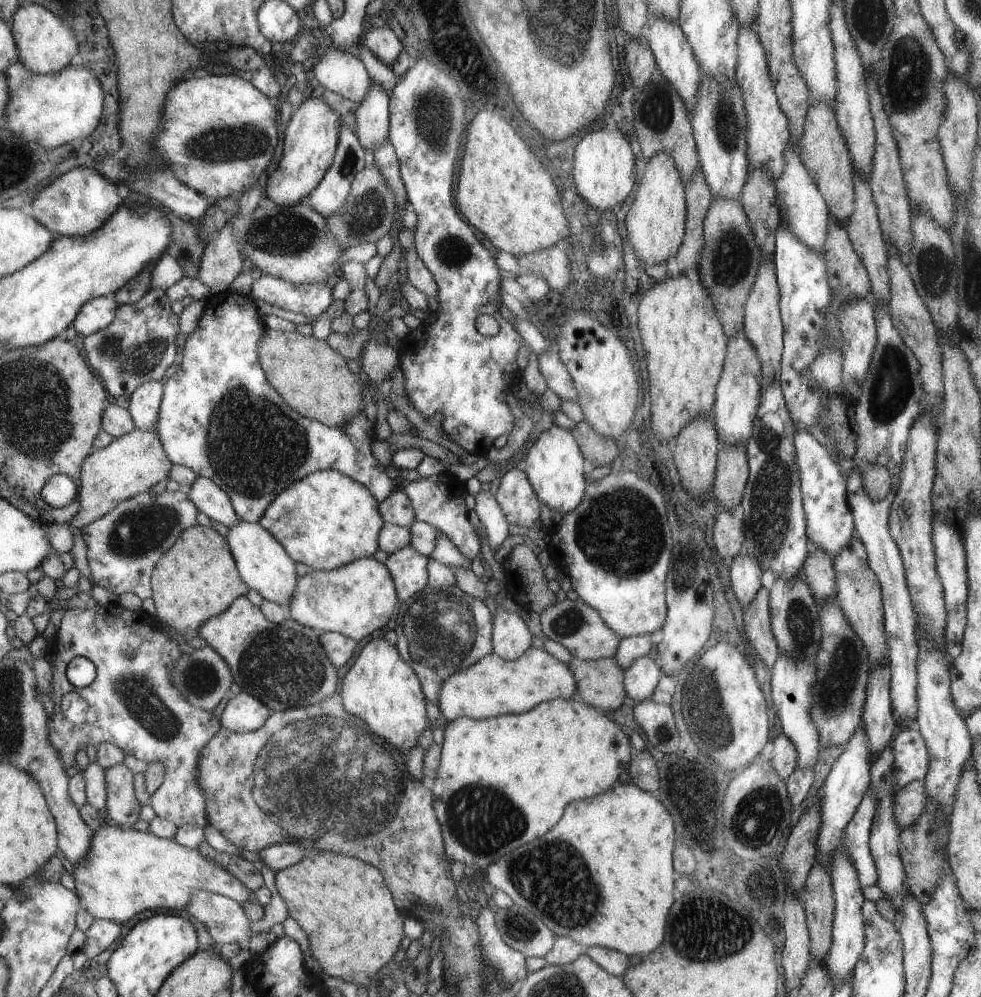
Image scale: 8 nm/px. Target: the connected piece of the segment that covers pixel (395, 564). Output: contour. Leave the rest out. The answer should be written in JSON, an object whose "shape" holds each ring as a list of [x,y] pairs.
{"shape":[[[411,546],[401,547],[387,555],[384,565],[392,575],[399,604],[415,596],[427,584],[428,560],[429,557],[421,556]]]}

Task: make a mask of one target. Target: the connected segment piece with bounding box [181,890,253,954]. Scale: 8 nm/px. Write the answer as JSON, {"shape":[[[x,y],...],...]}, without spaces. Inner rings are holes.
{"shape":[[[196,890],[181,909],[206,926],[213,942],[235,943],[243,954],[247,953],[253,933],[249,930],[250,920],[238,902],[217,893]]]}

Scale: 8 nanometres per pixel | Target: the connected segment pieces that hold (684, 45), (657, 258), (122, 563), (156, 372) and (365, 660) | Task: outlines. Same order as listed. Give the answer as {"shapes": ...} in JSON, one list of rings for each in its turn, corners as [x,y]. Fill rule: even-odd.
{"shapes":[[[[649,17],[649,36],[646,40],[651,49],[653,58],[656,59],[656,68],[659,75],[664,76],[667,81],[680,95],[684,107],[692,114],[698,100],[698,89],[701,86],[701,70],[692,53],[692,46],[689,46],[687,36],[680,26],[667,22],[659,17]]],[[[657,153],[646,162],[643,176],[639,180],[635,197],[625,218],[627,242],[641,262],[665,263],[669,258],[673,258],[682,244],[683,222],[686,220],[681,181],[680,171],[676,169],[668,153]]],[[[182,488],[178,491],[165,489],[156,495],[147,490],[128,498],[104,517],[82,527],[81,534],[87,546],[92,580],[119,596],[133,593],[141,600],[151,597],[151,576],[156,562],[183,530],[197,524],[197,512],[196,506]]],[[[149,289],[133,304],[120,305],[116,310],[116,320],[107,328],[84,338],[84,349],[93,370],[114,398],[130,397],[137,386],[149,381],[159,381],[163,372],[169,368],[175,356],[175,334],[177,316],[169,310],[169,300],[165,291]]],[[[386,639],[369,640],[347,670],[341,680],[339,690],[345,712],[361,719],[378,737],[391,743],[399,753],[406,756],[408,750],[418,742],[417,736],[427,728],[427,716],[425,716],[425,704],[423,694],[419,688],[419,681],[412,667],[401,658],[396,646]]]]}

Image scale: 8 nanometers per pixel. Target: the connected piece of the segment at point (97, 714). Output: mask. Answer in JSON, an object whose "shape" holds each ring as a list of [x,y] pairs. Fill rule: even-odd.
{"shape":[[[119,602],[97,605],[95,608],[85,610],[69,609],[64,614],[55,644],[56,659],[51,686],[51,700],[55,704],[55,710],[48,722],[50,739],[60,752],[66,768],[75,765],[75,756],[79,748],[85,749],[89,744],[98,748],[101,743],[116,744],[125,751],[125,754],[147,764],[160,762],[164,772],[163,782],[148,800],[148,805],[153,809],[155,816],[167,819],[176,827],[179,825],[205,827],[208,824],[208,817],[204,809],[204,793],[196,783],[197,759],[200,750],[220,729],[221,724],[212,712],[195,708],[185,702],[177,688],[170,683],[169,665],[179,658],[179,648],[175,642],[171,642],[169,638],[155,630],[153,622],[156,620],[147,616],[141,609],[130,611]],[[75,657],[87,657],[96,664],[98,675],[93,684],[77,688],[69,680],[67,667]],[[72,692],[78,692],[90,704],[88,719],[82,725],[69,720],[62,707],[65,695]]]}

